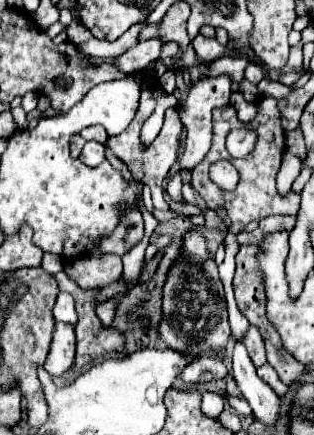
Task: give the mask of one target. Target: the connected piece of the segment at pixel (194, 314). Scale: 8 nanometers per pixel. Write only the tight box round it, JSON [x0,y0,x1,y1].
[159,230,231,358]

